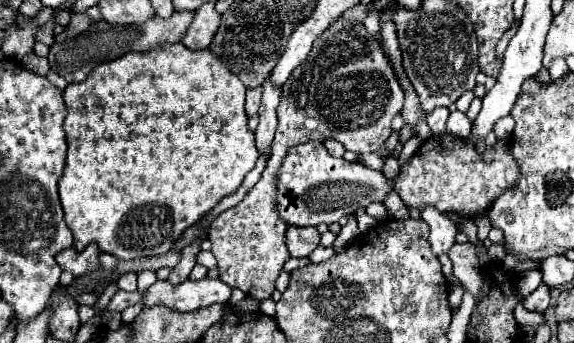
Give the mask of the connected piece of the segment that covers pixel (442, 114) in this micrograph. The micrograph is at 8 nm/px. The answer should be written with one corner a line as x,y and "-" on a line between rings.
436,108
426,116
426,120
428,120
430,128
432,128
432,134
446,134
448,114
450,114
448,108

